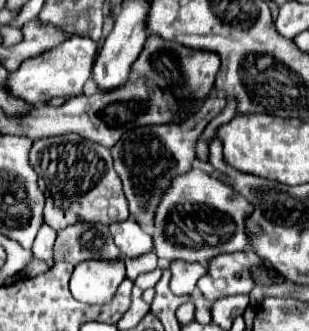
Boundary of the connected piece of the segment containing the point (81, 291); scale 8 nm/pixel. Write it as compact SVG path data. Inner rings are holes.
M123 259L119 261L83 261L71 275L71 295L87 305L105 305L113 299L119 283L125 279Z

